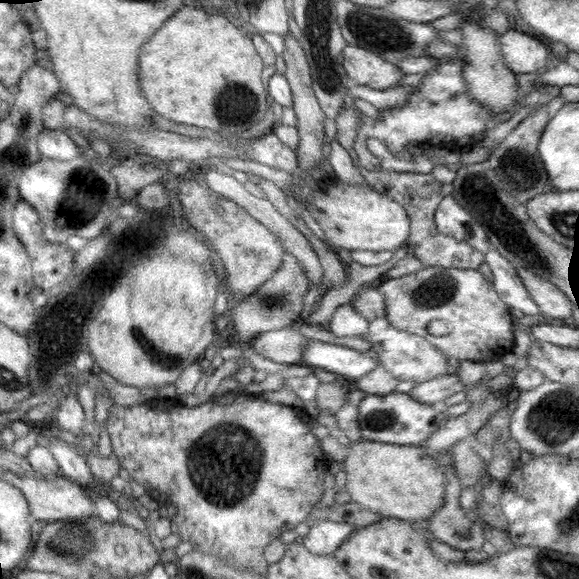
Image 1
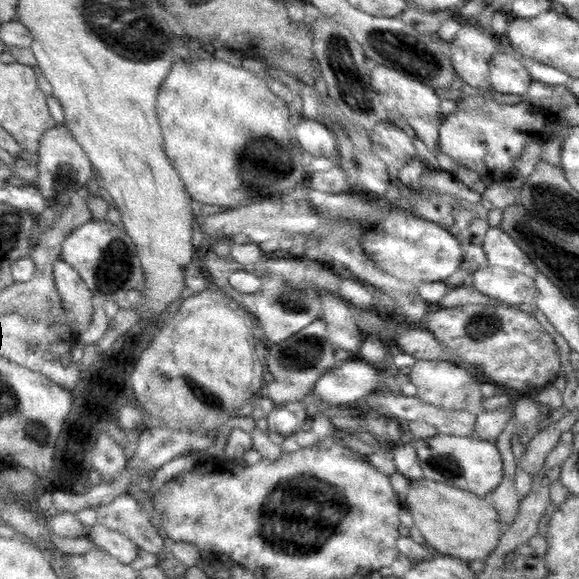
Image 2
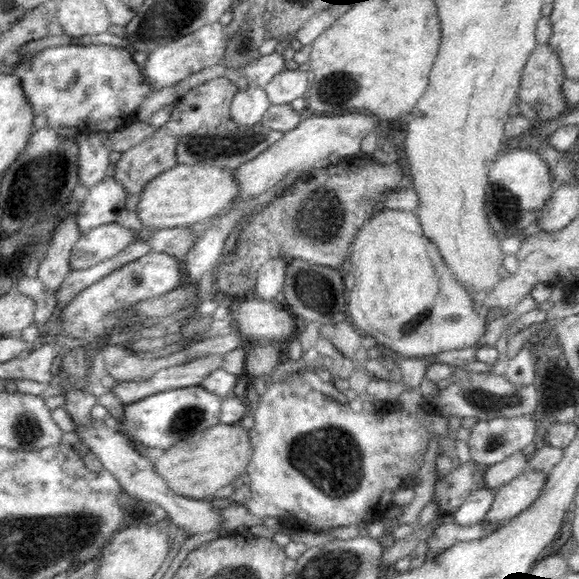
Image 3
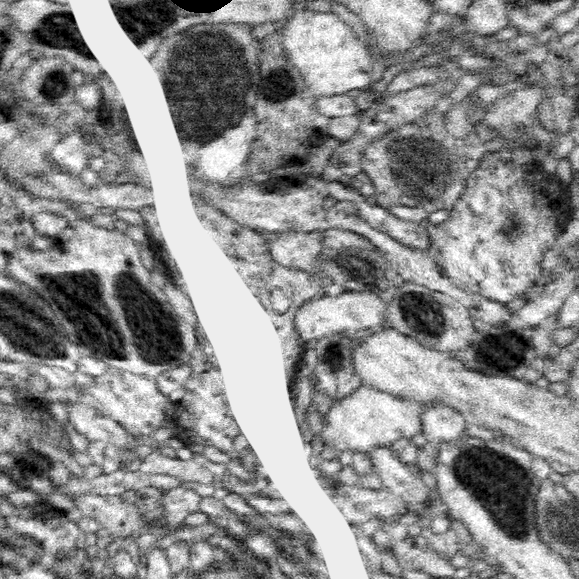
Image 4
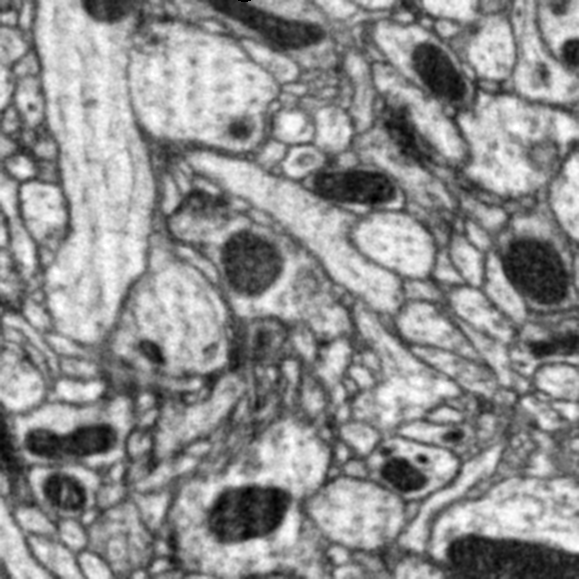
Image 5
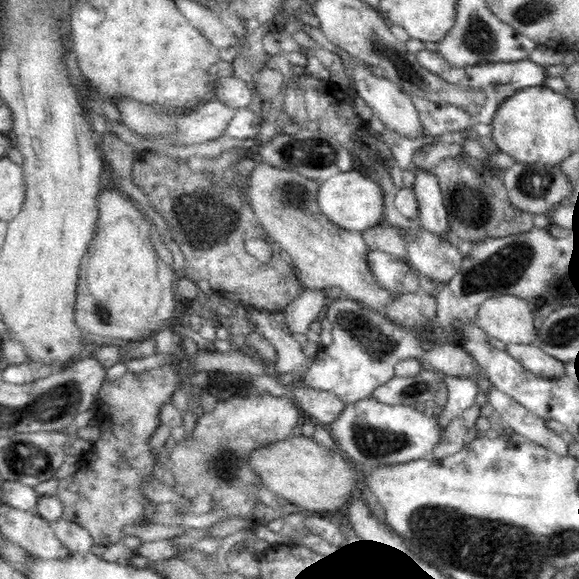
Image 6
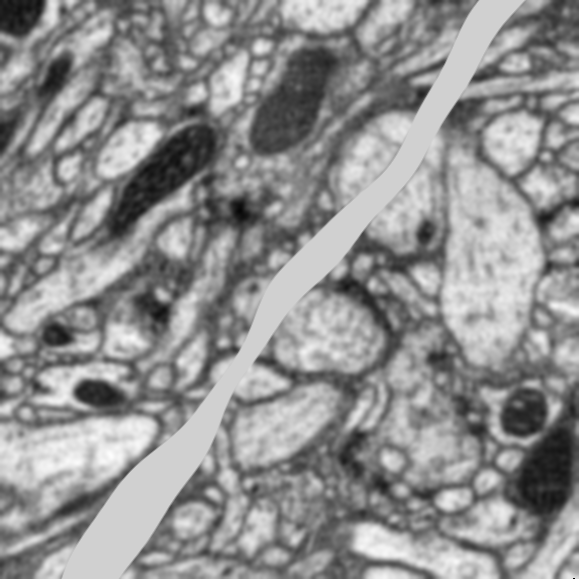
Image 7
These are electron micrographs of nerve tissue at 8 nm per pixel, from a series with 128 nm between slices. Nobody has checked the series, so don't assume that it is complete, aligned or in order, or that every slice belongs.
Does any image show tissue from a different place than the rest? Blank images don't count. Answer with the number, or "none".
4

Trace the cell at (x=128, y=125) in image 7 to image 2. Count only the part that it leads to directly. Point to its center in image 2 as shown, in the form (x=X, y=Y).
(x=425, y=252)

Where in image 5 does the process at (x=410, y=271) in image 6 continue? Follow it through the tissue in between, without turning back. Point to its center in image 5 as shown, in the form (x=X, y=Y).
(x=424, y=325)

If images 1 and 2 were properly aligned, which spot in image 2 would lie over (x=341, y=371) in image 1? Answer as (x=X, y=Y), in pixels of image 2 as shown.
(x=384, y=412)

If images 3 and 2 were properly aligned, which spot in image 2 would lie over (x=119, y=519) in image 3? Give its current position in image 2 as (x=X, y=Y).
(x=523, y=571)

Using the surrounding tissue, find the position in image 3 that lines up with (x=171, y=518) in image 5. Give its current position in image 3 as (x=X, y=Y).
(x=385, y=463)

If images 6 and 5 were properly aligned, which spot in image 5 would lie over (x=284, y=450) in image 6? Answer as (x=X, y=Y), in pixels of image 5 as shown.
(x=320, y=492)

